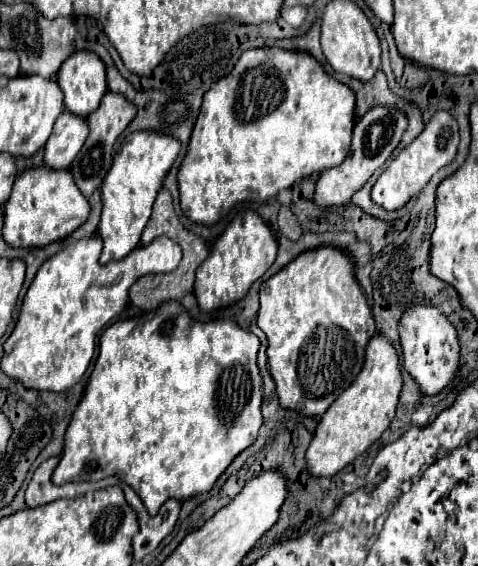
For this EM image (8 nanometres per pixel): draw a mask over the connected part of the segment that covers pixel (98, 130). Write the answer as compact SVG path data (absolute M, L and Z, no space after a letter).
M108 91L102 97L100 107L88 117L90 135L88 135L84 147L80 149L78 157L74 159L72 167L70 167L70 173L74 175L74 181L76 181L76 185L78 185L78 189L82 191L84 197L92 195L102 185L102 181L104 181L104 177L106 177L106 173L108 173L108 169L112 165L112 149L114 149L114 143L120 137L120 133L128 127L128 123L134 119L134 115L136 115L136 107L126 97Z

